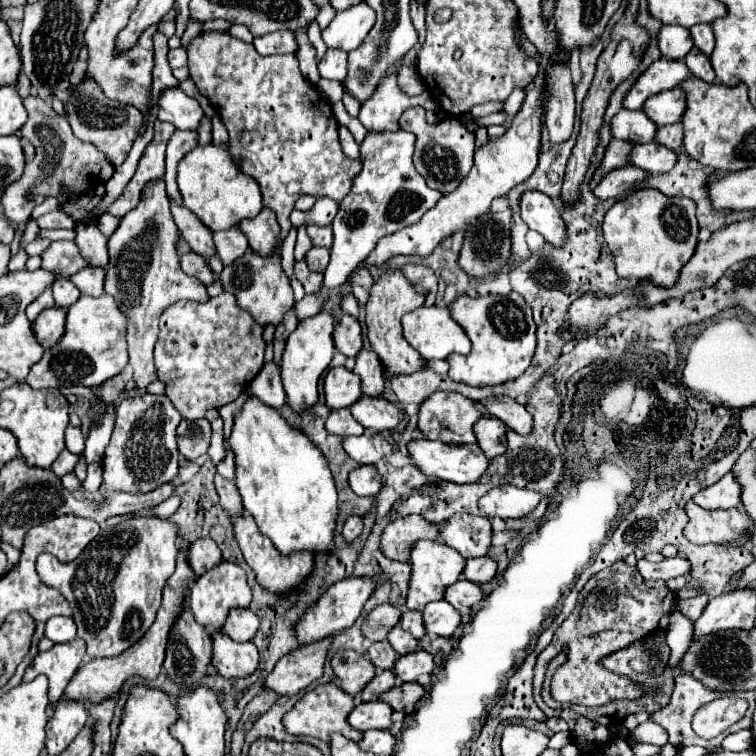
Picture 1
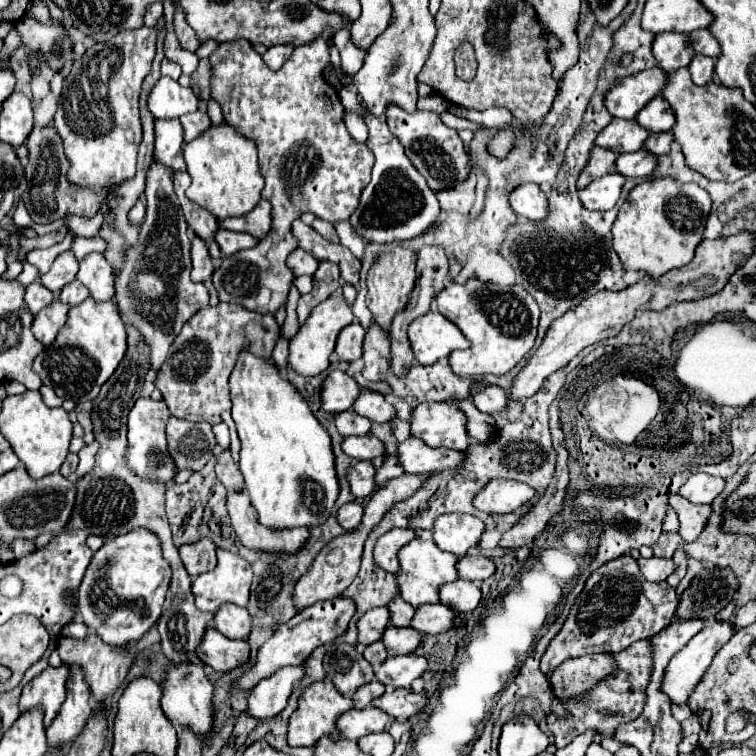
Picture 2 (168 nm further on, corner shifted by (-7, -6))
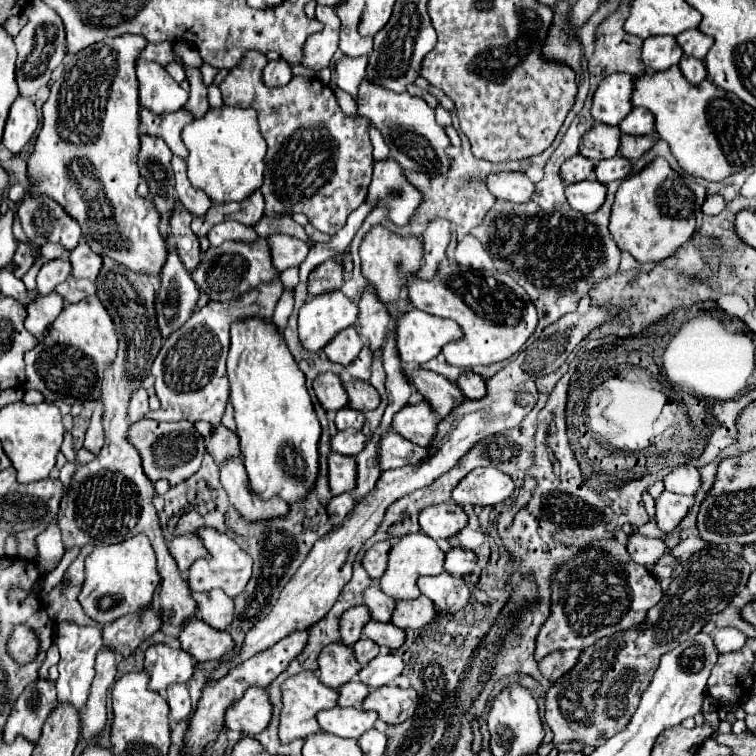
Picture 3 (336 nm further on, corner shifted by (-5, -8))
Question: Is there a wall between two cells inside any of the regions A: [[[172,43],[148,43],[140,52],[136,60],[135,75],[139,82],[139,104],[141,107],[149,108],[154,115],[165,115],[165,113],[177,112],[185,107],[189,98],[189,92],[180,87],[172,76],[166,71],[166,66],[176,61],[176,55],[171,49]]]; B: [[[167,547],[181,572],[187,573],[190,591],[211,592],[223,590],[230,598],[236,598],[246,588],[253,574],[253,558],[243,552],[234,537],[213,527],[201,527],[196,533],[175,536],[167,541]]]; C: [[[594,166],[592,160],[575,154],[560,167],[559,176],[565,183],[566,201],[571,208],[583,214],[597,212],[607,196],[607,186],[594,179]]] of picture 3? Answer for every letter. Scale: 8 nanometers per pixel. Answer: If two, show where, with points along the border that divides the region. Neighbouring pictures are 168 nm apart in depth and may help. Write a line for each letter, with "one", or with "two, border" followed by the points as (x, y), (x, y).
A: two, border (140, 55), (157, 61), (165, 67)
B: two, border (194, 534), (201, 541), (207, 555), (199, 557), (189, 567), (187, 572)
C: two, border (593, 178), (586, 178), (565, 185)

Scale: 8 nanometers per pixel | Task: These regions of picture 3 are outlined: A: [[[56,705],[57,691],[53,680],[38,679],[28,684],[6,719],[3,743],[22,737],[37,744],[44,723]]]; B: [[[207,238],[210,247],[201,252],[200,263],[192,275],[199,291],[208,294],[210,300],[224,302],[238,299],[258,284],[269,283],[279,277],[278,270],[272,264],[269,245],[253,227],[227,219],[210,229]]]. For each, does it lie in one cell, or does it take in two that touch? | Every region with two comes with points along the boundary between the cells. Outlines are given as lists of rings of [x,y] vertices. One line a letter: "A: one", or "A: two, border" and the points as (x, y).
A: one
B: two, border (258, 238), (248, 242), (226, 240), (217, 246), (210, 245)

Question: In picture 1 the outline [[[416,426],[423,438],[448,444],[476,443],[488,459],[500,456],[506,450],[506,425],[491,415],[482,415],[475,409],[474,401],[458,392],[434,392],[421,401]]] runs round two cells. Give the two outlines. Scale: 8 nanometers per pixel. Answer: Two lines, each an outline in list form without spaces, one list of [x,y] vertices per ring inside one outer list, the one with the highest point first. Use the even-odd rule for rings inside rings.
[[[434,392],[421,401],[418,414],[419,422],[416,426],[423,434],[423,438],[448,444],[476,443],[473,426],[482,414],[475,409],[474,401],[471,398],[466,398],[458,392]]]
[[[482,415],[473,426],[476,444],[488,459],[506,450],[506,425],[491,415]]]

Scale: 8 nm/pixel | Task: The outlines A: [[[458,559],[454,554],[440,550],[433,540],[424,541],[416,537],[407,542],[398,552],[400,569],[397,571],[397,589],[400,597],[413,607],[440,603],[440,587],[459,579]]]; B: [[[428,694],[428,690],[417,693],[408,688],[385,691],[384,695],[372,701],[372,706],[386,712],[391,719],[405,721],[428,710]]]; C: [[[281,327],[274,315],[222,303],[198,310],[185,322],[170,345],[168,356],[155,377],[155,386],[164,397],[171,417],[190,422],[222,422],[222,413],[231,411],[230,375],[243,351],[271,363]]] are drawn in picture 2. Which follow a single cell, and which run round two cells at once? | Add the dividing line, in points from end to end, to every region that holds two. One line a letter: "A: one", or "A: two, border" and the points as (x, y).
A: one
B: one
C: one

